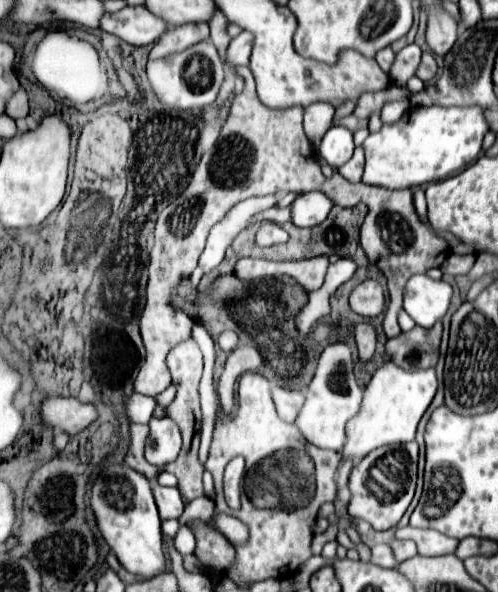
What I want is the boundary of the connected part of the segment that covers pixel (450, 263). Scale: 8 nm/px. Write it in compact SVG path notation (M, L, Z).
M451 254L441 264L441 270L445 270L445 274L459 276L459 274L469 274L473 264L475 264L475 256L473 254Z

